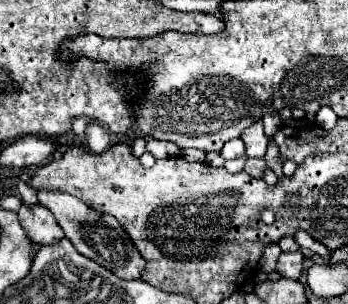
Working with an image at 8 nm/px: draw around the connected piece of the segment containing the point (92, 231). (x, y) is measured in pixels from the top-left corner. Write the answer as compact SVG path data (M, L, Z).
M39 191L37 197L39 197L39 203L43 203L47 209L51 209L57 223L65 231L65 237L75 245L75 249L81 255L107 267L121 279L139 279L143 275L145 261L141 259L141 253L135 249L133 241L129 239L129 235L123 231L123 227L117 223L115 217L97 213L95 209L91 209L89 205L85 205L83 201L79 201L67 193Z

